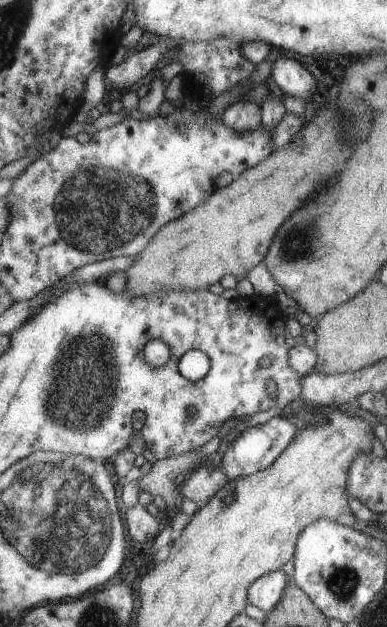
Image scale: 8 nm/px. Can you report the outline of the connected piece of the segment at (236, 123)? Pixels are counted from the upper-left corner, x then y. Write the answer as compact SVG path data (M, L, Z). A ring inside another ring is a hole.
M238 100L226 108L222 119L237 132L247 132L263 123L263 109L254 100Z

